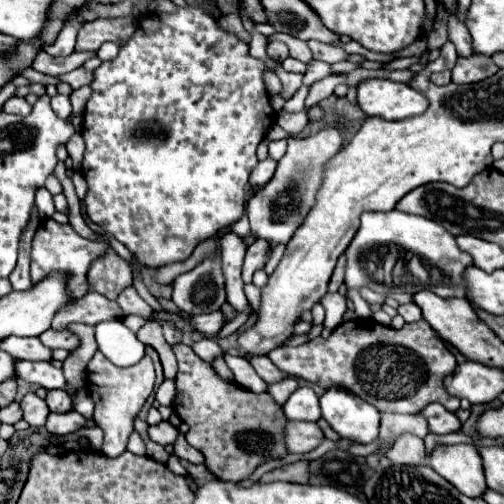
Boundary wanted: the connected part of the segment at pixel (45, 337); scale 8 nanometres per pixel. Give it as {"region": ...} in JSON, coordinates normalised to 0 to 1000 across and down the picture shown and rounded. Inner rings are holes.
{"region":[[[97,651],[93,659],[85,659],[77,667],[77,675],[93,687],[93,690],[129,690],[129,694],[149,694],[157,687],[157,671],[153,663],[137,659],[137,655],[105,655]]]}

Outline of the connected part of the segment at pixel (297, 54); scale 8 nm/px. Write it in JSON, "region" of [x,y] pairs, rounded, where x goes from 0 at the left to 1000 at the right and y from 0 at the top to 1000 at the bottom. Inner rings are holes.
{"region":[[[548,63],[532,73],[534,83],[542,83],[542,75],[552,75],[563,81],[573,97],[573,111],[597,121],[603,127],[613,127],[621,117],[621,109],[607,83],[597,81],[581,71],[569,71],[560,63]]]}

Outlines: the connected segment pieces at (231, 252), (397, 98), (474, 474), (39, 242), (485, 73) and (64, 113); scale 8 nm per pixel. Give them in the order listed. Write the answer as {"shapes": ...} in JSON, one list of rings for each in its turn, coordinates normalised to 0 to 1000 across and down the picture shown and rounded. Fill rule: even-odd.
{"shapes":[[[[450,460],[438,472],[438,532],[446,548],[446,571],[450,571],[450,599],[466,615],[486,615],[494,607],[486,579],[482,579],[482,556],[478,556],[478,532],[486,512],[486,484],[478,468]]],[[[752,155],[712,167],[708,202],[728,230],[752,230],[760,238],[815,234],[851,210],[851,198],[808,167]]],[[[867,881],[851,913],[851,925],[871,944],[891,952],[911,968],[911,976],[927,984],[954,984],[954,976],[966,968],[954,929],[954,905],[938,881]]],[[[93,433],[81,440],[62,480],[62,560],[73,563],[101,540],[129,540],[133,544],[133,583],[141,595],[157,595],[177,579],[173,540],[181,532],[181,520],[204,508],[212,492],[216,492],[212,468],[200,468],[200,476],[173,476],[173,472],[161,472],[137,444],[117,444],[105,433]]],[[[927,111],[911,115],[899,135],[899,163],[907,167],[942,167],[970,151],[978,151],[990,135],[978,127],[970,111]]],[[[109,187],[109,190],[101,194],[101,214],[105,214],[105,222],[109,222],[117,234],[137,234],[137,230],[141,230],[141,202],[137,202],[137,190]]]]}

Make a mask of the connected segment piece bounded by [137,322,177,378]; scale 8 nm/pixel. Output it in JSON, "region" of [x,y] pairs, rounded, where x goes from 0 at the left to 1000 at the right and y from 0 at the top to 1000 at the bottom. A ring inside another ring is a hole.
{"region":[[[296,639],[296,643],[288,643],[288,647],[272,659],[272,671],[276,671],[288,687],[308,690],[308,698],[315,702],[315,714],[319,714],[319,722],[323,722],[323,742],[327,742],[327,750],[347,750],[347,742],[351,742],[351,714],[347,714],[347,706],[343,706],[339,687],[335,687],[331,675],[323,671],[319,643],[315,643],[315,639]]]}

